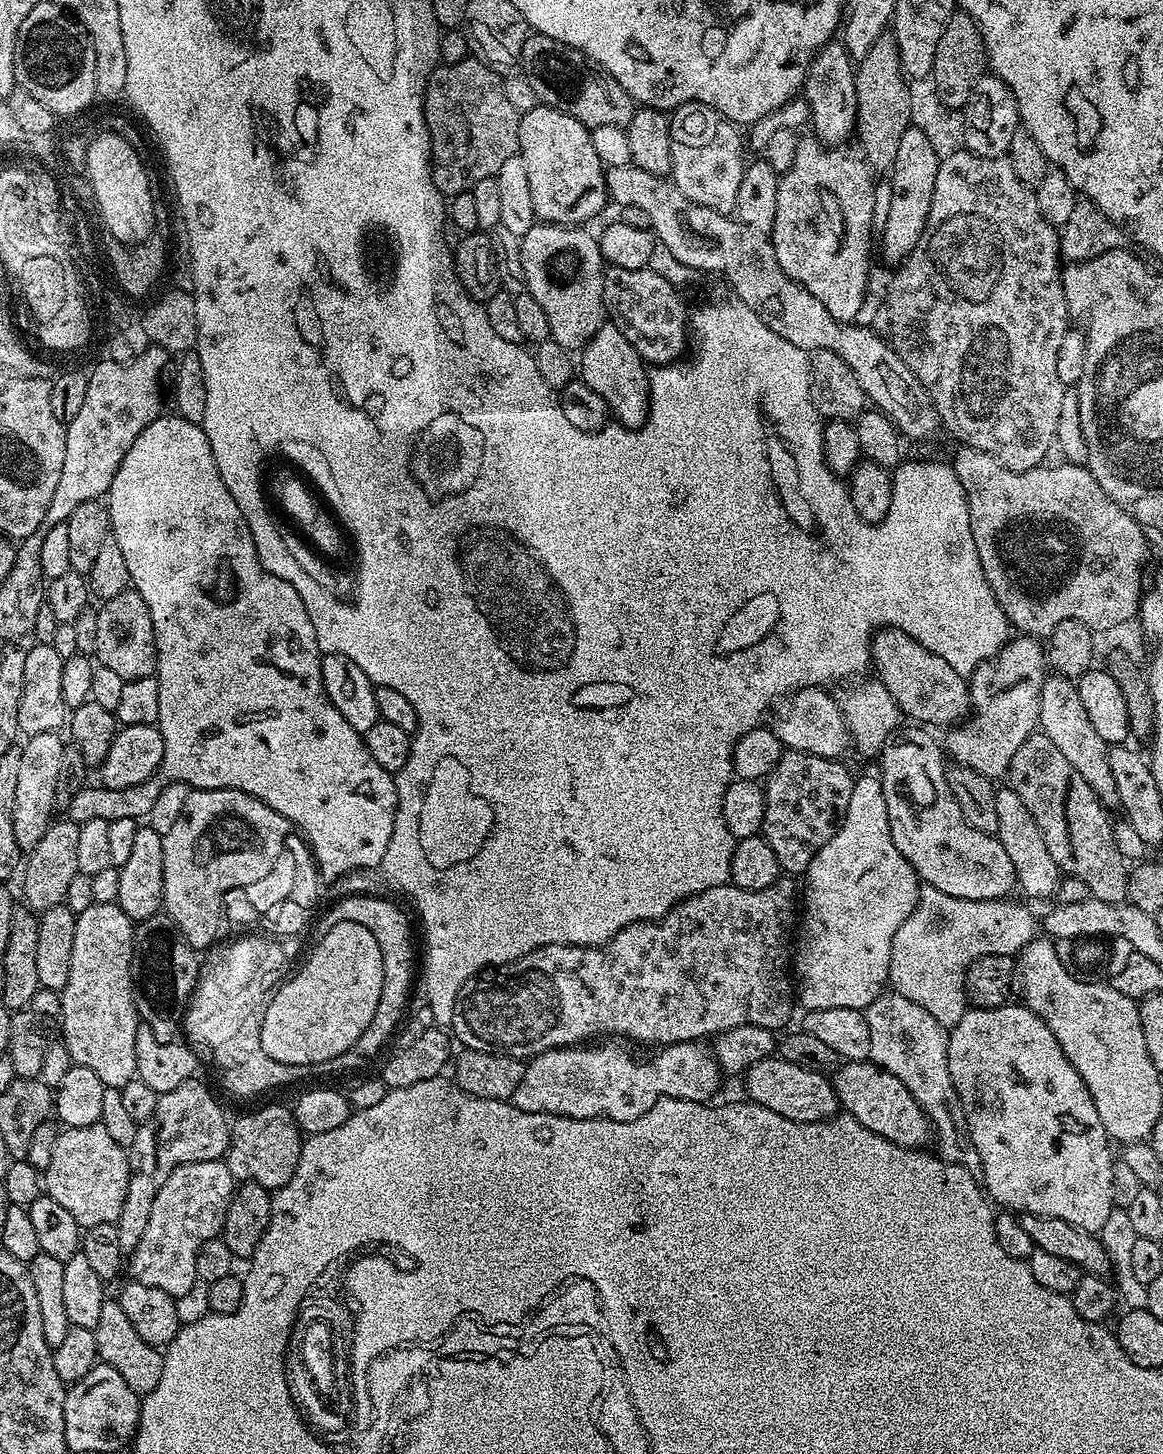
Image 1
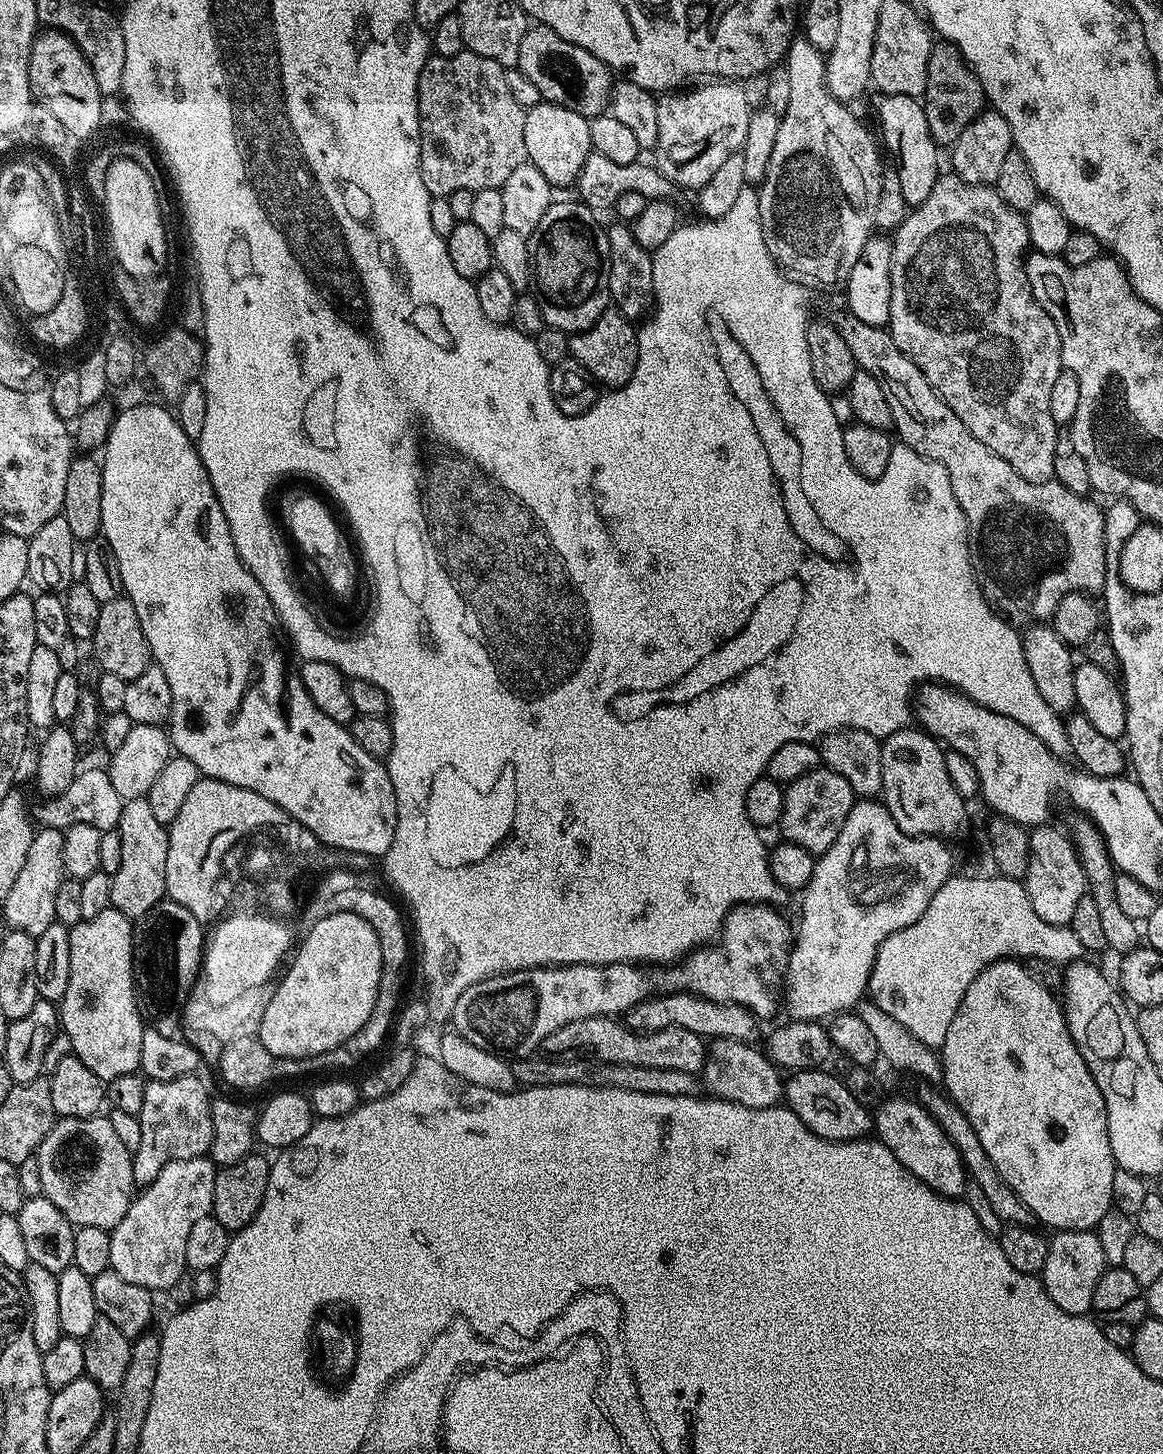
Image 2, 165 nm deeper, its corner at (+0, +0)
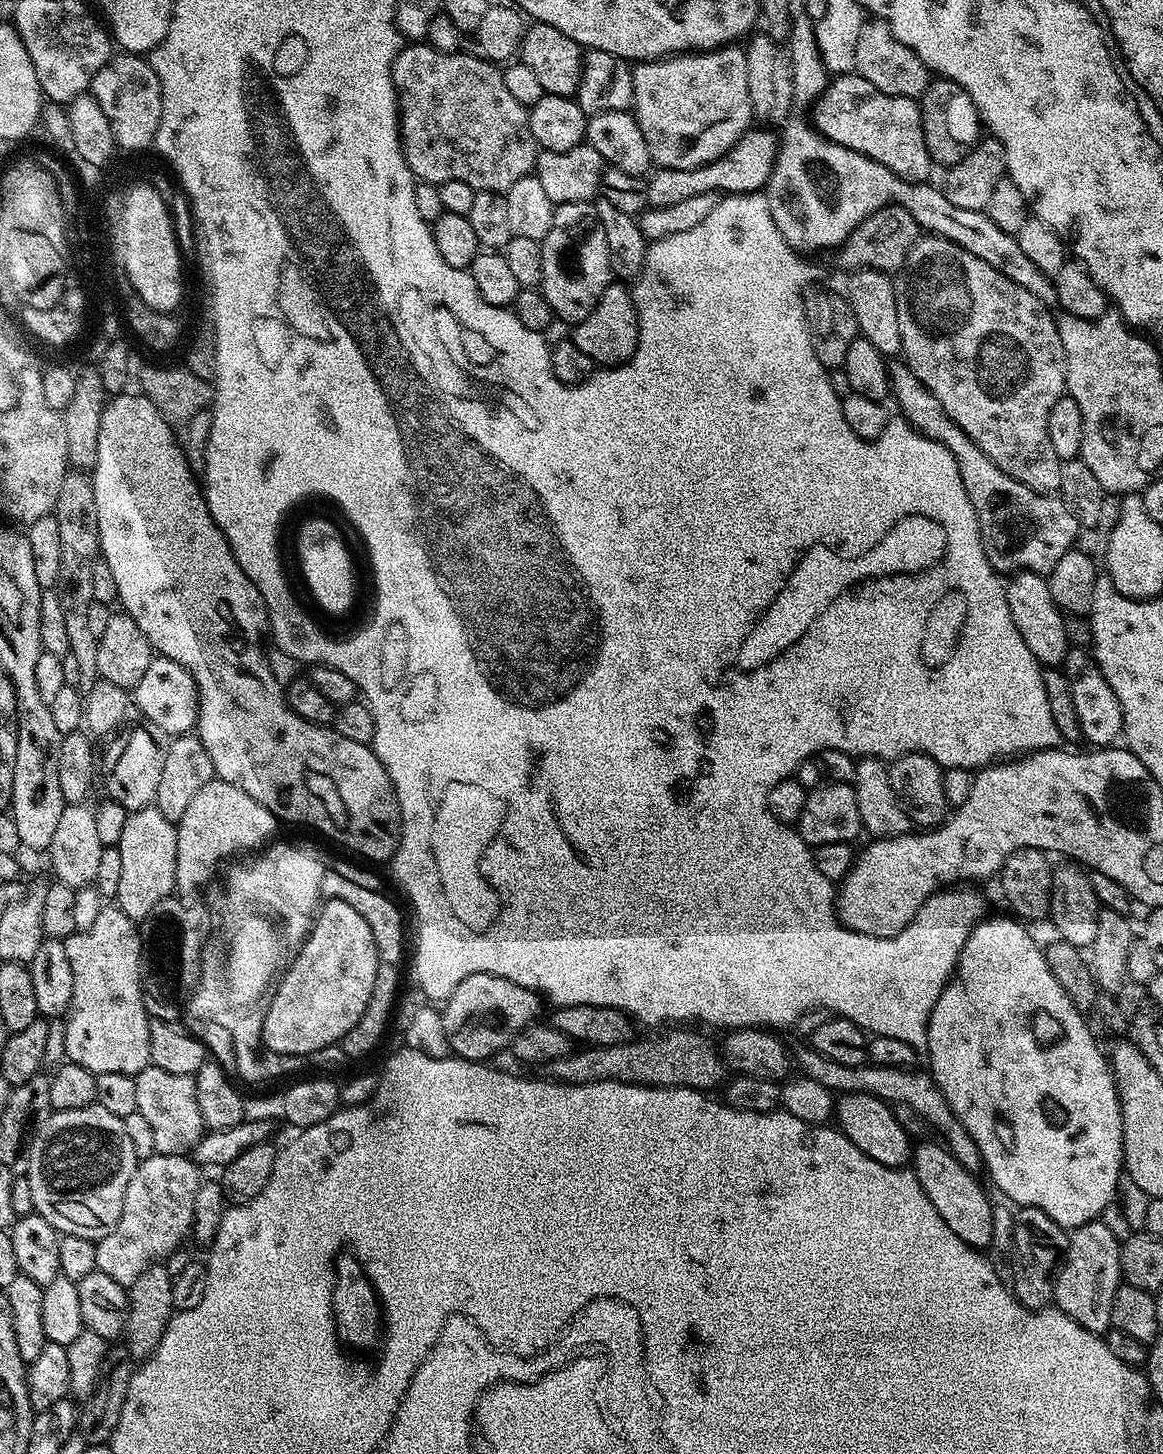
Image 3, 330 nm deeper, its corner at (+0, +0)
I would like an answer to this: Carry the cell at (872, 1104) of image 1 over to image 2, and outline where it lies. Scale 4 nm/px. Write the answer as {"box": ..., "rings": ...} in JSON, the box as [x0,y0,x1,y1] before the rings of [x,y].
{"box":[874,1096,966,1198],"rings":[[[892,1096],[880,1101],[874,1108],[874,1136],[880,1143],[885,1144],[902,1162],[914,1178],[918,1178],[930,1190],[939,1196],[960,1198],[966,1187],[964,1163],[950,1138],[938,1126],[938,1122],[927,1112],[924,1105],[915,1099],[907,1100],[904,1096]]]}

